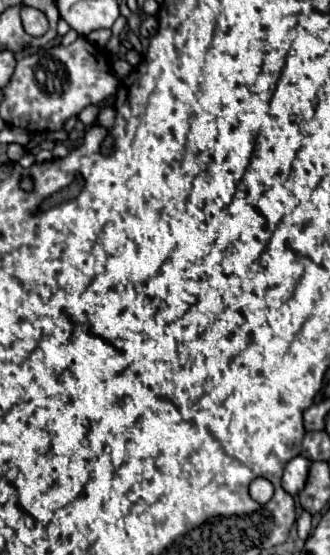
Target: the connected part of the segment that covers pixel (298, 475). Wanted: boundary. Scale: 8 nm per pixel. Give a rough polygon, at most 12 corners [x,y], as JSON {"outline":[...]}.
{"outline":[[302,456],[284,468],[282,488],[296,496],[306,484],[310,462]]}

